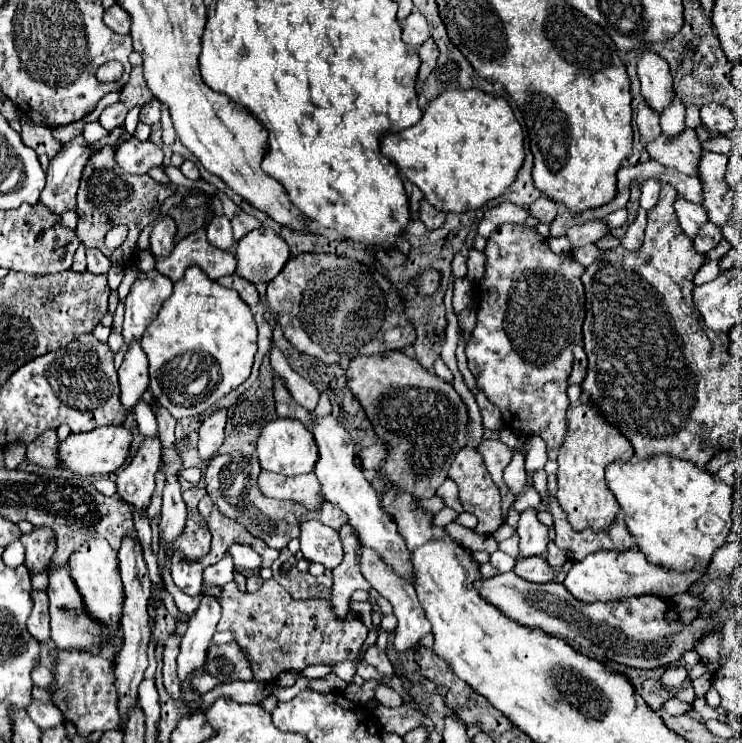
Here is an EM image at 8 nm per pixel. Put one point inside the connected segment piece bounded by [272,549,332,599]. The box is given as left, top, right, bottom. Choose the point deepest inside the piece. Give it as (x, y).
(301, 585)

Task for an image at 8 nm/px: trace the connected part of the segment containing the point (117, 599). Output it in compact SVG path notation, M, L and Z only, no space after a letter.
M92 539L92 543L86 543L72 555L68 561L70 575L76 579L76 587L80 587L80 595L84 595L84 603L88 603L88 611L96 615L96 619L104 619L104 623L120 623L120 607L124 603L124 587L120 583L120 573L118 573L118 557L104 543L102 539Z

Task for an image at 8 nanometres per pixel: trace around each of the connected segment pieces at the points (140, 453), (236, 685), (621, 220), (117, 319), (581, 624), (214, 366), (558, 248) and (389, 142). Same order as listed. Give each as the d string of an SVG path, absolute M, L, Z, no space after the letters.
M160 435L146 437L140 443L132 463L118 473L116 485L120 499L138 509L148 507L148 499L152 497L154 491L154 475L160 469L160 457L162 457Z
M232 681L232 683L220 683L212 691L208 691L202 699L202 709L212 705L214 699L218 697L230 697L236 703L260 703L264 697L272 693L270 687L262 683L252 683L252 681Z
M618 209L618 211L610 213L610 215L606 215L606 219L604 219L604 223L606 223L606 227L608 227L608 233L606 233L606 235L610 235L612 229L622 227L622 225L626 223L626 219L628 219L628 211L626 211L626 209Z
M125 299L121 300L118 304L118 309L116 309L114 315L114 320L112 323L112 331L122 335L122 323L124 323L124 309L125 309Z
M514 571L498 573L490 579L478 579L476 591L498 607L506 617L520 625L542 629L544 633L562 637L580 649L594 653L602 661L616 661L634 669L656 669L662 665L676 663L684 651L694 649L698 639L714 629L718 629L712 619L694 619L690 625L676 623L668 625L664 613L670 609L666 599L642 595L608 603L580 603L568 589L558 581L532 583L520 579Z
M190 267L184 279L174 283L174 293L164 301L158 317L142 335L142 351L150 361L150 391L172 413L172 417L196 417L208 413L216 401L226 397L250 377L256 353L256 323L250 307L236 291L208 279L200 267Z
M550 237L550 239L548 239L548 245L550 245L550 249L552 249L556 255L568 253L568 249L570 249L566 237Z
M478 89L444 91L432 103L428 103L420 123L400 133L388 133L382 141L382 153L396 163L404 177L422 189L432 207L444 213L476 211L498 199L516 181L526 157L522 125L516 121L510 103L504 97L494 97Z

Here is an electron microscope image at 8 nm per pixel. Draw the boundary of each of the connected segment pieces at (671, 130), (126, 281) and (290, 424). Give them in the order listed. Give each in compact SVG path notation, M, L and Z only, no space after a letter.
M676 97L674 103L672 103L672 107L670 107L664 115L660 115L660 125L662 125L662 131L664 131L664 135L666 135L668 139L672 139L674 135L678 137L680 131L686 129L684 117L686 117L686 107L684 107L684 103Z
M138 268L136 269L136 271L128 271L125 270L125 274L123 277L123 280L121 281L117 291L119 294L119 299L123 299L124 297L127 296L127 294L130 292L130 289L134 283L134 281L136 281L136 277L138 277L138 273L142 272L140 271Z
M274 419L268 423L258 439L256 455L264 471L282 473L282 475L304 475L312 473L318 463L318 447L314 435L296 419Z

